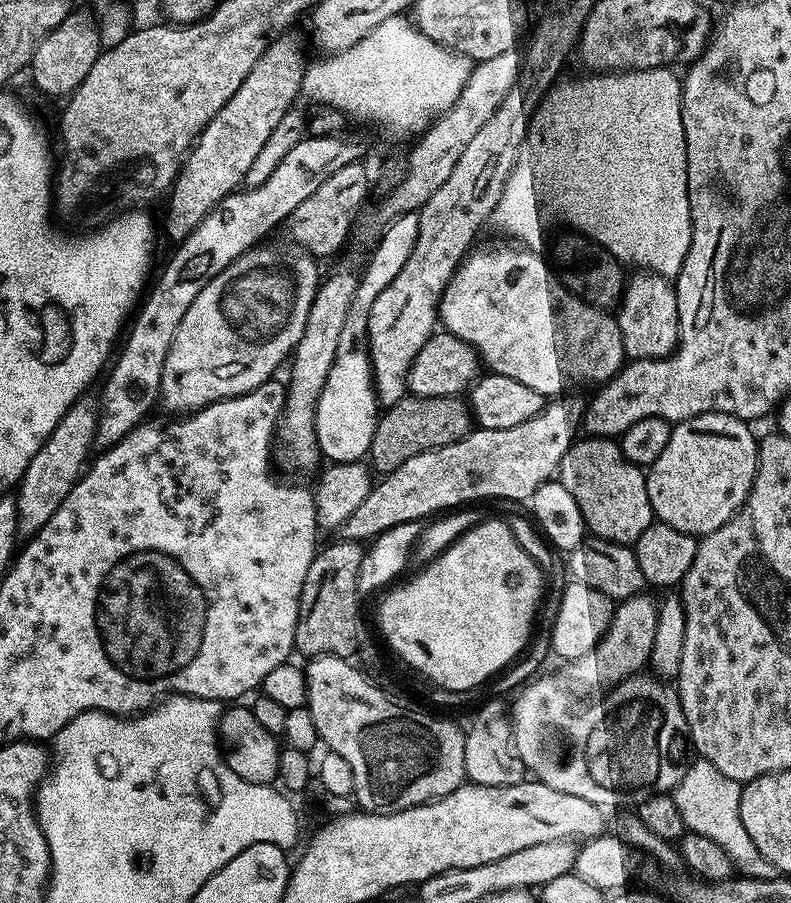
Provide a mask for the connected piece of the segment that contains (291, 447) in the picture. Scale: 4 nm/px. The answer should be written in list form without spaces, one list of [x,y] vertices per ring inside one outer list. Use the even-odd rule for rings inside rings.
[[[344,268],[321,283],[310,306],[310,318],[306,318],[306,330],[302,330],[302,338],[290,360],[292,377],[287,377],[286,380],[288,401],[284,403],[278,440],[279,443],[284,443],[284,456],[288,459],[289,466],[300,472],[315,473],[316,463],[321,463],[322,460],[320,442],[316,437],[316,407],[326,386],[330,368],[334,366],[338,354],[338,338],[342,335],[342,326],[346,323],[350,302],[354,302],[354,290],[359,281],[357,273]]]

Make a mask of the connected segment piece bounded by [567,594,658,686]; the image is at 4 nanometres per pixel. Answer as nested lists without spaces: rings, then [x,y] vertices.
[[[648,594],[632,596],[628,600],[621,600],[615,605],[612,621],[606,634],[582,658],[571,661],[567,665],[568,672],[580,684],[620,684],[628,676],[635,676],[640,668],[649,663],[654,650],[654,632],[658,630],[658,604],[651,600]]]

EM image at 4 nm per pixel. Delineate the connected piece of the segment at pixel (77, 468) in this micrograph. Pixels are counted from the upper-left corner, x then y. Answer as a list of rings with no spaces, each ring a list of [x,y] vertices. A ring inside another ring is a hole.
[[[81,398],[73,404],[60,424],[52,432],[40,453],[33,458],[24,471],[24,479],[18,485],[16,508],[18,511],[18,532],[21,537],[31,538],[50,522],[52,515],[62,506],[66,494],[80,480],[86,471],[86,465],[93,455],[96,444],[96,423],[98,421],[98,404],[89,398]]]

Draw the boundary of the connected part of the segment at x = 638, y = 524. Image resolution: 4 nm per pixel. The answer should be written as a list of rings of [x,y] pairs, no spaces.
[[[593,435],[577,439],[562,458],[558,479],[574,494],[574,502],[578,502],[587,531],[593,537],[632,546],[654,523],[645,469],[629,462],[615,439]]]

